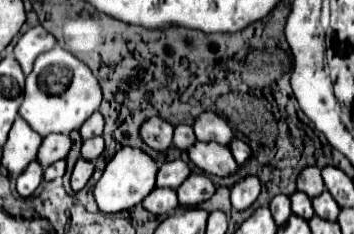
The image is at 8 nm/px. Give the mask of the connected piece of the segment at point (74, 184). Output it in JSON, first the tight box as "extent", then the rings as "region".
{"extent":[71,159,95,191],"region":[[[77,159],[73,175],[71,175],[71,189],[73,191],[81,191],[85,187],[85,183],[89,181],[89,177],[93,175],[93,169],[95,169],[95,165],[91,161]]]}

